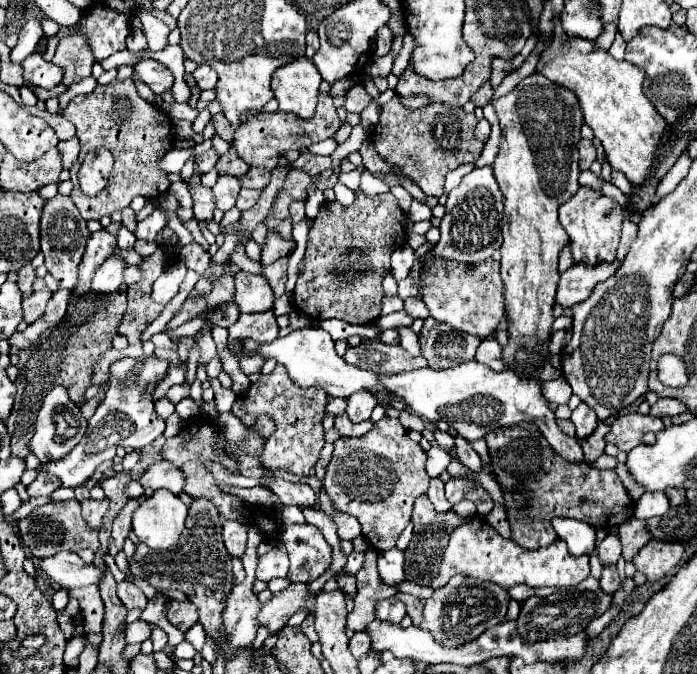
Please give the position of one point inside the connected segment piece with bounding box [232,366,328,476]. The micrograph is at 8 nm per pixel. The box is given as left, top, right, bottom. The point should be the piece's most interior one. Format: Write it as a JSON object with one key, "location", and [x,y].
{"location":[297,412]}

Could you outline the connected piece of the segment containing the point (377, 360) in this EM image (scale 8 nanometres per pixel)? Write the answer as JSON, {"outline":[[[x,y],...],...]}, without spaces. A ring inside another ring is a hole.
{"outline":[[[380,338],[366,340],[358,346],[348,346],[344,360],[352,366],[372,372],[404,372],[428,366],[422,356],[410,356],[400,344],[384,344]]]}

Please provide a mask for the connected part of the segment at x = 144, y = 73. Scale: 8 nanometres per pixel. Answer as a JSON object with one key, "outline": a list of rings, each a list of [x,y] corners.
{"outline":[[[154,60],[138,62],[134,66],[134,76],[138,80],[142,80],[146,86],[150,86],[150,90],[156,94],[162,94],[174,82],[174,76],[170,74],[170,70],[166,66],[162,66],[160,62],[154,62]]]}

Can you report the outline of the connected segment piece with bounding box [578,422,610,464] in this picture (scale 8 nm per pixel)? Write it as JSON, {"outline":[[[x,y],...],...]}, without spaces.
{"outline":[[[598,422],[596,430],[592,432],[592,436],[588,436],[588,438],[584,438],[584,440],[578,440],[580,446],[582,446],[582,452],[584,452],[584,462],[592,464],[592,462],[604,452],[604,446],[606,446],[604,434],[606,434],[608,430],[610,430],[610,426],[608,426],[606,422]]]}

